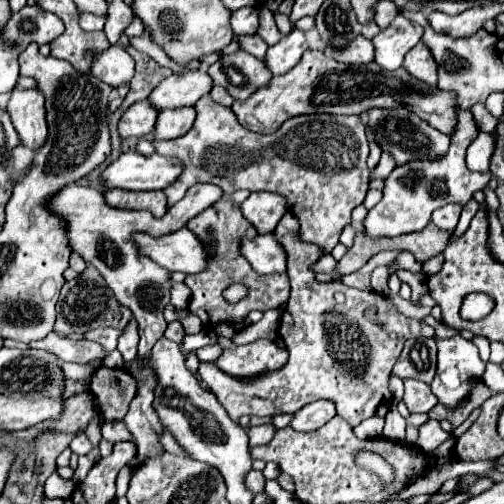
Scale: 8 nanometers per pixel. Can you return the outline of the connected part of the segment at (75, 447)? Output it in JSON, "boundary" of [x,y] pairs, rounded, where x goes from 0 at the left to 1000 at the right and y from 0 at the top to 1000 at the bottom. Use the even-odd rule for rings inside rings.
{"boundary":[[[155,861],[155,865],[139,877],[139,889],[143,889],[143,897],[151,897],[151,901],[175,901],[179,889],[183,889],[183,881],[179,881],[179,873],[171,869],[171,861]]]}

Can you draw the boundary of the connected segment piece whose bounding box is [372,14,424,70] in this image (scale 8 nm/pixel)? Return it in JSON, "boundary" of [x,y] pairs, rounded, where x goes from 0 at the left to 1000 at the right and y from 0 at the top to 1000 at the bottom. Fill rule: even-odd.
{"boundary":[[[794,28],[770,56],[762,56],[746,75],[738,75],[742,123],[762,139],[794,135],[806,103],[833,83],[837,60],[841,56],[833,48],[821,48]]]}

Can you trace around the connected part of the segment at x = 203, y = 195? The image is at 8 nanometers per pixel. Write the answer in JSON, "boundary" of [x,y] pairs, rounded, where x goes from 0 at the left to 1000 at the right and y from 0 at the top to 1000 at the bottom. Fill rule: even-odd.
{"boundary":[[[139,365],[115,377],[91,401],[91,413],[115,433],[123,433],[127,440],[139,496],[159,504],[187,532],[194,532],[214,571],[226,579],[230,595],[262,615],[278,655],[278,683],[274,683],[278,710],[290,710],[290,702],[298,702],[298,687],[306,687],[306,679],[325,667],[329,635],[321,627],[321,615],[337,599],[337,560],[333,560],[337,544],[313,524],[306,524],[302,516],[282,512],[274,496],[266,496],[266,480],[258,480],[258,464],[262,460],[294,460],[306,468],[337,464],[341,456],[365,452],[373,437],[393,429],[401,417],[417,413],[440,389],[444,385],[440,377],[433,377],[433,369],[421,369],[421,365],[381,369],[357,401],[349,401],[341,413],[333,415],[325,433],[306,433],[294,417],[278,417],[278,421],[226,417],[210,409],[206,389],[190,373],[155,369],[155,365]]]}

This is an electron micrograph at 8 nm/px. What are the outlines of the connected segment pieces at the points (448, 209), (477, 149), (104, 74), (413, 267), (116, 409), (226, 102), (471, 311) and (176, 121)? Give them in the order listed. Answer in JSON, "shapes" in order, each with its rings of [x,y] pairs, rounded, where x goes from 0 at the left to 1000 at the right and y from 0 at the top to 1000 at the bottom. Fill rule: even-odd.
{"shapes":[[[[885,405],[869,417],[861,417],[857,425],[857,440],[873,452],[873,456],[885,456],[885,460],[901,460],[905,448],[909,448],[909,433],[913,433],[913,421],[917,421],[917,409],[913,405]]],[[[952,262],[944,270],[944,278],[929,290],[929,310],[925,310],[925,325],[937,341],[964,341],[972,333],[972,313],[976,313],[976,302],[984,294],[984,282],[980,282],[980,266],[976,262]]],[[[226,87],[218,91],[218,99],[210,99],[210,107],[194,107],[194,115],[187,115],[183,147],[202,163],[218,167],[222,175],[258,167],[262,111],[238,87]]],[[[808,502],[808,506],[800,506],[800,514],[796,514],[796,522],[792,522],[794,514],[784,514],[788,522],[776,522],[772,532],[774,538],[786,536],[786,532],[802,532],[819,542],[833,542],[837,538],[837,522],[827,520],[823,510],[815,502]]],[[[194,730],[179,754],[179,778],[190,786],[206,837],[246,833],[274,762],[246,730]]],[[[425,171],[425,175],[417,179],[417,194],[421,194],[425,202],[433,202],[433,206],[448,210],[448,214],[456,214],[456,210],[464,206],[464,198],[456,194],[456,187],[448,187],[437,171]]],[[[937,579],[921,591],[917,611],[913,611],[913,627],[921,635],[956,635],[960,627],[968,627],[980,611],[980,595],[968,583],[952,583],[952,579]]],[[[385,214],[321,218],[306,250],[306,278],[341,278],[365,270],[385,246]]]]}

